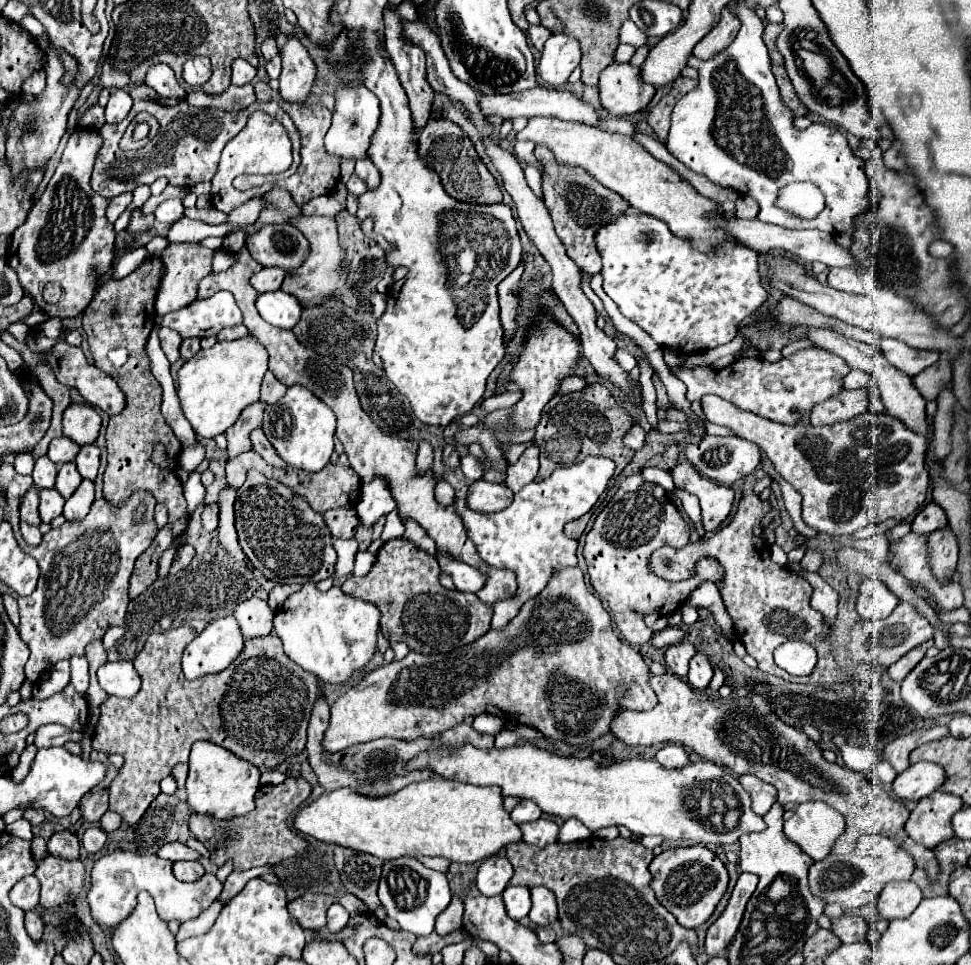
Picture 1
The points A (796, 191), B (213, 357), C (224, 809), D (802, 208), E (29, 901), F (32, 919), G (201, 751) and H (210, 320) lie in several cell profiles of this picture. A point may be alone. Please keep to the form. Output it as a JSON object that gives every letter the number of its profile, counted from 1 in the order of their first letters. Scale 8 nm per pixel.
{"A":1,"B":2,"C":3,"D":1,"E":4,"F":5,"G":3,"H":6}

